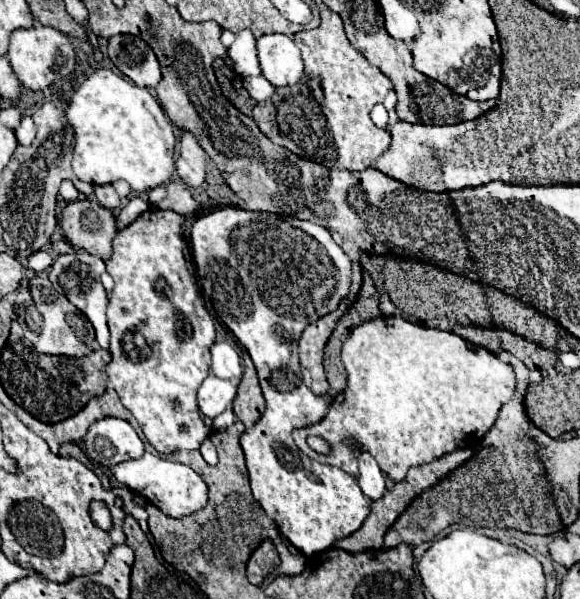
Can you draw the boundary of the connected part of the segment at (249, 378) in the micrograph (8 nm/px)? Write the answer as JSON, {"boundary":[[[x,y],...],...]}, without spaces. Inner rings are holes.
{"boundary":[[[247,353],[243,355],[243,369],[245,369],[245,373],[239,383],[237,397],[233,401],[233,411],[243,421],[243,425],[247,429],[251,429],[261,419],[261,415],[265,411],[265,397],[259,387],[255,365]]]}

